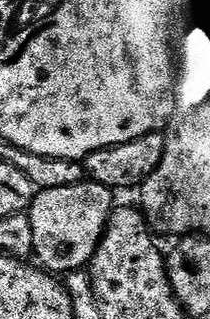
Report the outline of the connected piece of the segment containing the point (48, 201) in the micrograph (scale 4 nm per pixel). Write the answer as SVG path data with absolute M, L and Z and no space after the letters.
M93 181L39 190L28 212L37 266L55 277L83 270L99 249L102 231L116 207L114 195L111 188Z

